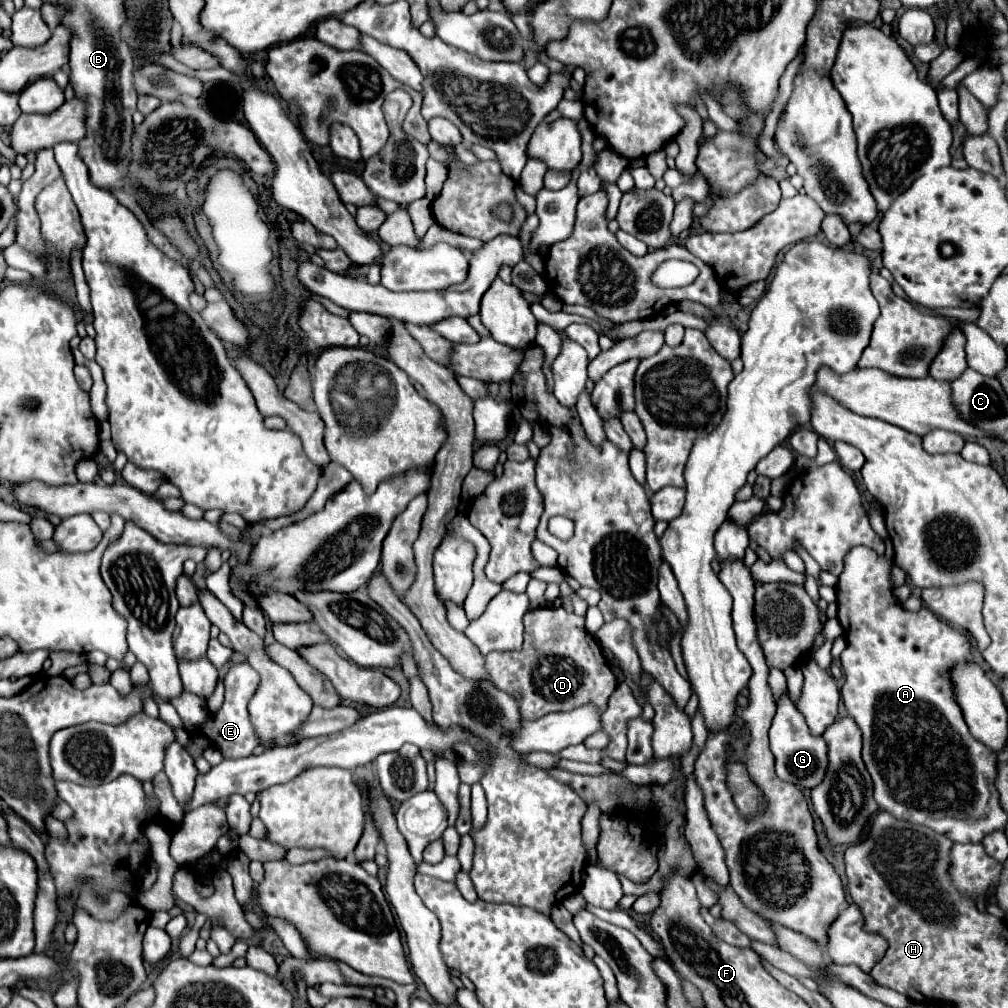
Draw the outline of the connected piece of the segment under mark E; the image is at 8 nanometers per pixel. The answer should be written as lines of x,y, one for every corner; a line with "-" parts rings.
247,662
233,664
225,674
225,702
219,708
219,712
215,712
207,720
205,728
199,728
199,734
207,738
223,754
223,758
245,758
253,754
253,750
261,744
259,736
255,736
255,728
247,712
247,704
253,692
257,692
257,688
259,688
259,674

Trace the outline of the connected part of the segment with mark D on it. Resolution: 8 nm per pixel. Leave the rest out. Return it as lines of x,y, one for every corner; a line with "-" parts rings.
563,606
535,608
535,610
527,612
523,620
525,620
525,642
519,652
491,652
485,656
485,664
487,664
487,672
489,672
491,680
499,688
505,688
507,692
513,692
519,696
523,718
539,720
545,714
573,710
587,702
595,702
603,710
609,696
617,688
617,680
611,674
611,668
609,668
597,640
589,632
585,634
585,620
569,614

